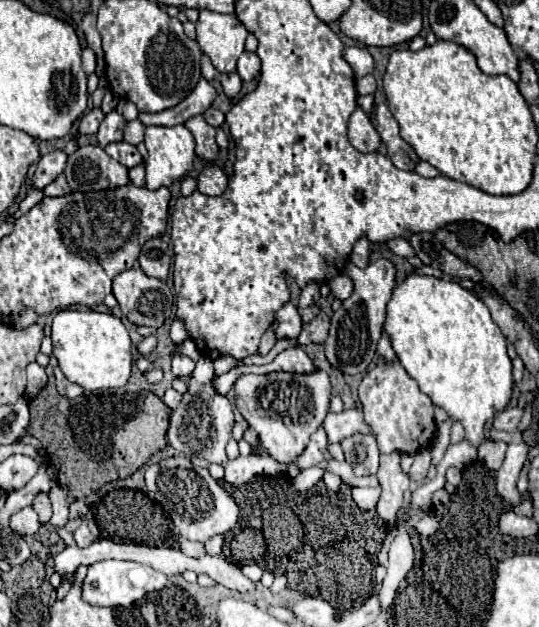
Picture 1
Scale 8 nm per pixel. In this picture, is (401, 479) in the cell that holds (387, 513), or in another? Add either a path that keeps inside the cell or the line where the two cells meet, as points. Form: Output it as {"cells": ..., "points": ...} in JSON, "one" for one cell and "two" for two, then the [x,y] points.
{"cells":"one","points":[[397,496]]}

